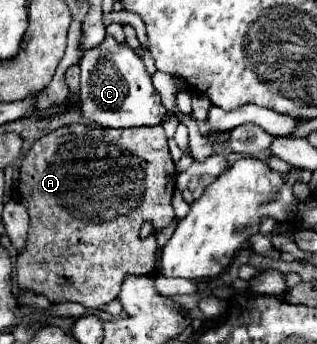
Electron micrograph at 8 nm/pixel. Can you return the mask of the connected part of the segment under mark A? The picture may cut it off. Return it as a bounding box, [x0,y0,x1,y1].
[16,124,176,308]

